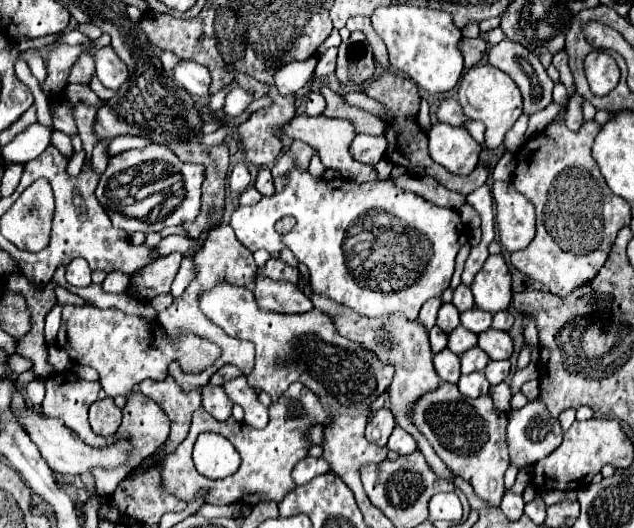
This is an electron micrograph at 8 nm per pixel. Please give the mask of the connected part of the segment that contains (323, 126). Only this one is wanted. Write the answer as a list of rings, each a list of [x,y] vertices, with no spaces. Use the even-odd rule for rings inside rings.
[[[296,115],[282,131],[292,139],[300,139],[314,147],[326,169],[334,169],[344,175],[346,151],[356,135],[354,123],[350,119]]]

